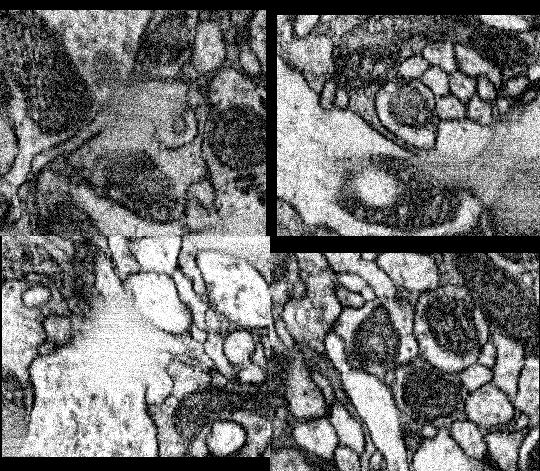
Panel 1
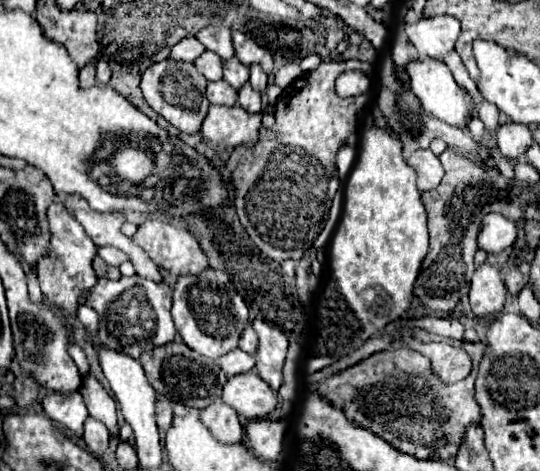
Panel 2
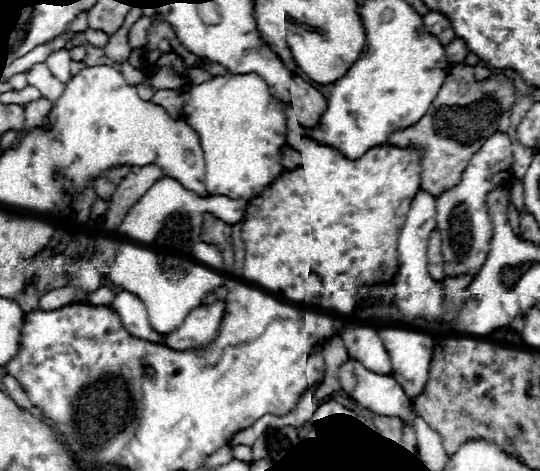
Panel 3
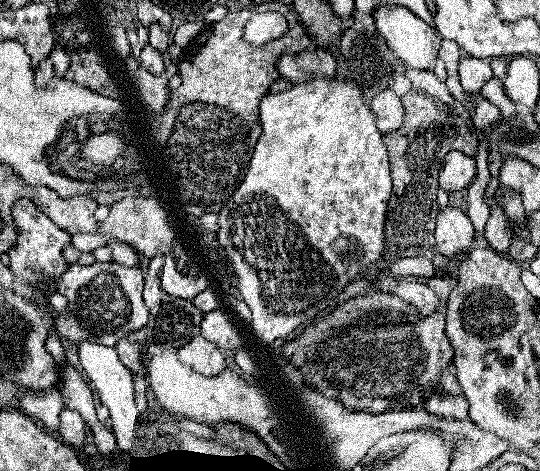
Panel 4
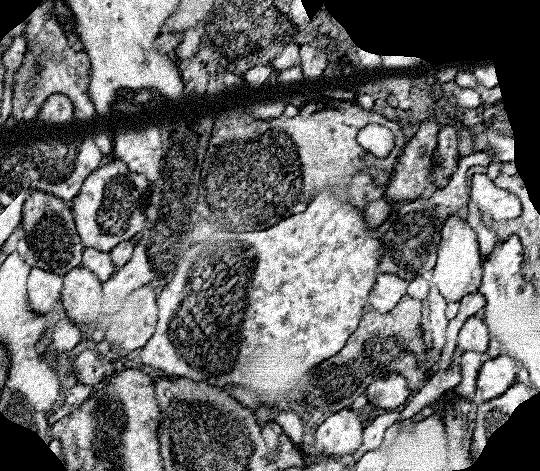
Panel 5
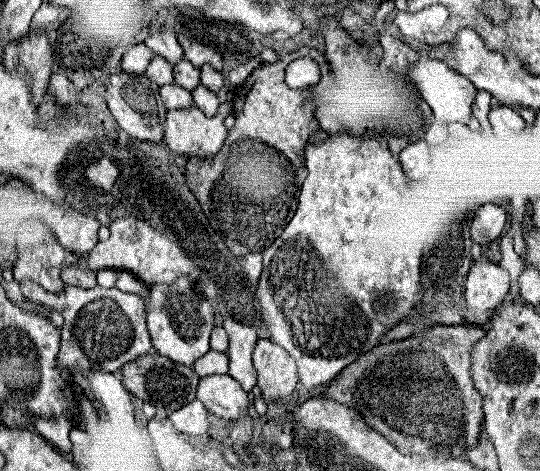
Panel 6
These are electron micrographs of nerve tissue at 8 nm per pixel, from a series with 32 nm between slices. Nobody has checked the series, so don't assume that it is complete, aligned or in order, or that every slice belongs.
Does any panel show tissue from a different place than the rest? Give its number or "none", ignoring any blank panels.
3

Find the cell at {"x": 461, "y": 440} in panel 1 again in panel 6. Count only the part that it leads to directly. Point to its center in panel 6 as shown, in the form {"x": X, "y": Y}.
{"x": 192, "y": 419}

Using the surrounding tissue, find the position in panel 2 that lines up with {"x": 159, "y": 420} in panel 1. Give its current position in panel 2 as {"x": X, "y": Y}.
{"x": 431, "y": 208}

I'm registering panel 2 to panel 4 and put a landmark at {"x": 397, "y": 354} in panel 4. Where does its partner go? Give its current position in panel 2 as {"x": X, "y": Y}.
{"x": 429, "y": 410}

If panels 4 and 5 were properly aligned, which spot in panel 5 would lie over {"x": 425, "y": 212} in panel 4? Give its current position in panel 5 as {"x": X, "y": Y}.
{"x": 339, "y": 395}

